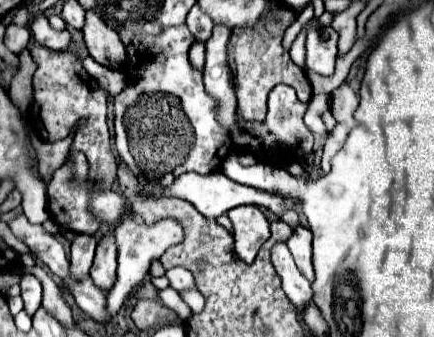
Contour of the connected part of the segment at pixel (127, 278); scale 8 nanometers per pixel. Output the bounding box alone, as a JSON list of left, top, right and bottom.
[107,213,185,317]

